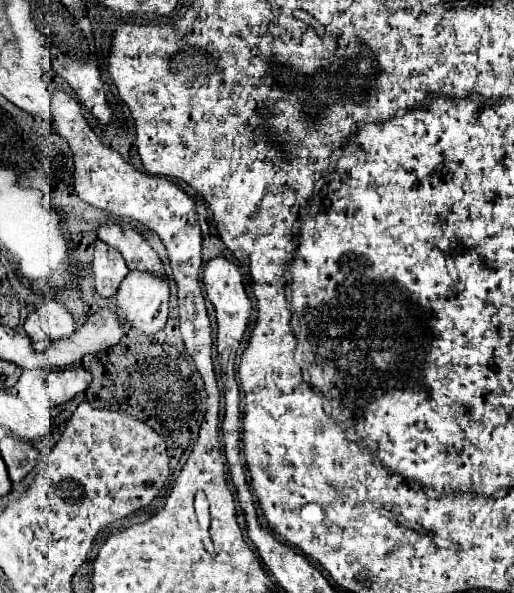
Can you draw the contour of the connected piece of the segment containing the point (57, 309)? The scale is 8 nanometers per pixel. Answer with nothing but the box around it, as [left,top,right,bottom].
[38,298,76,342]

